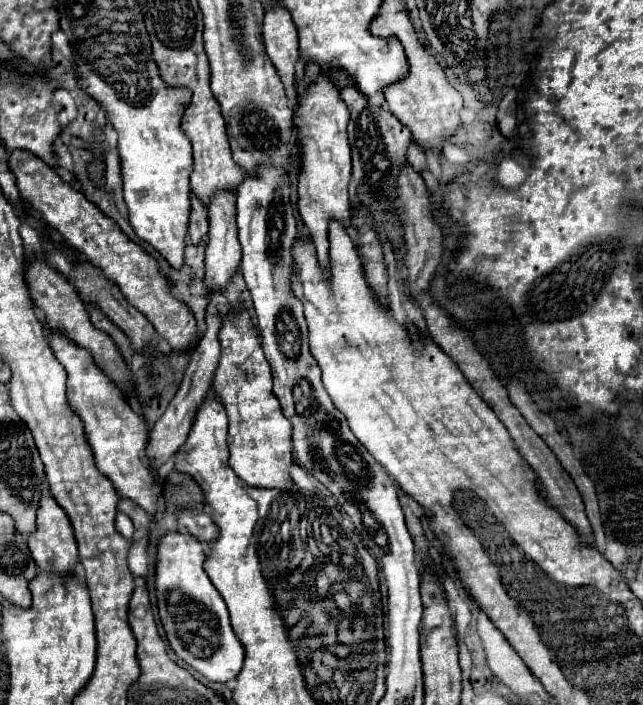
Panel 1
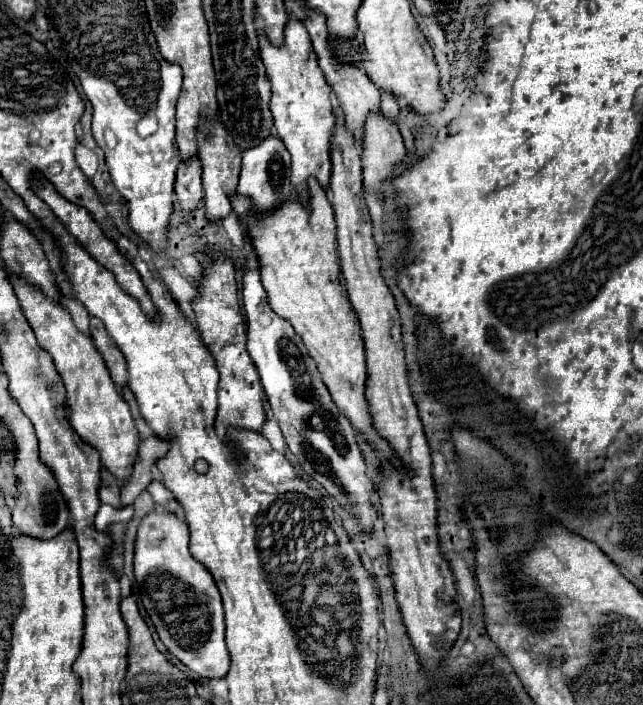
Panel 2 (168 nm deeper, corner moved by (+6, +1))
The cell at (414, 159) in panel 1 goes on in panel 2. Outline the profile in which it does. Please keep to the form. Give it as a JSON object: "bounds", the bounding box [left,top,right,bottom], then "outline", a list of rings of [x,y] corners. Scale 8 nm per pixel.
{"bounds":[381,92,399,122],"outline":[[[381,92],[381,112],[391,118],[393,122],[397,122],[397,114],[399,114],[399,104],[395,100],[395,96],[389,96],[389,92]]]}

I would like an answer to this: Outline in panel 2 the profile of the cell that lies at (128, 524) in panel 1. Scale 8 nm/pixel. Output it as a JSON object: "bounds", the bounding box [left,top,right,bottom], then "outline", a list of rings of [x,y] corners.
{"bounds":[93,504,133,530],"outline":[[[101,504],[99,512],[97,512],[97,516],[95,516],[95,524],[93,524],[93,526],[95,526],[97,530],[105,530],[109,524],[115,524],[115,522],[127,524],[131,516],[133,516],[133,506],[127,506],[127,508],[117,510],[117,508],[111,508],[111,506],[107,506],[107,504]]]}

